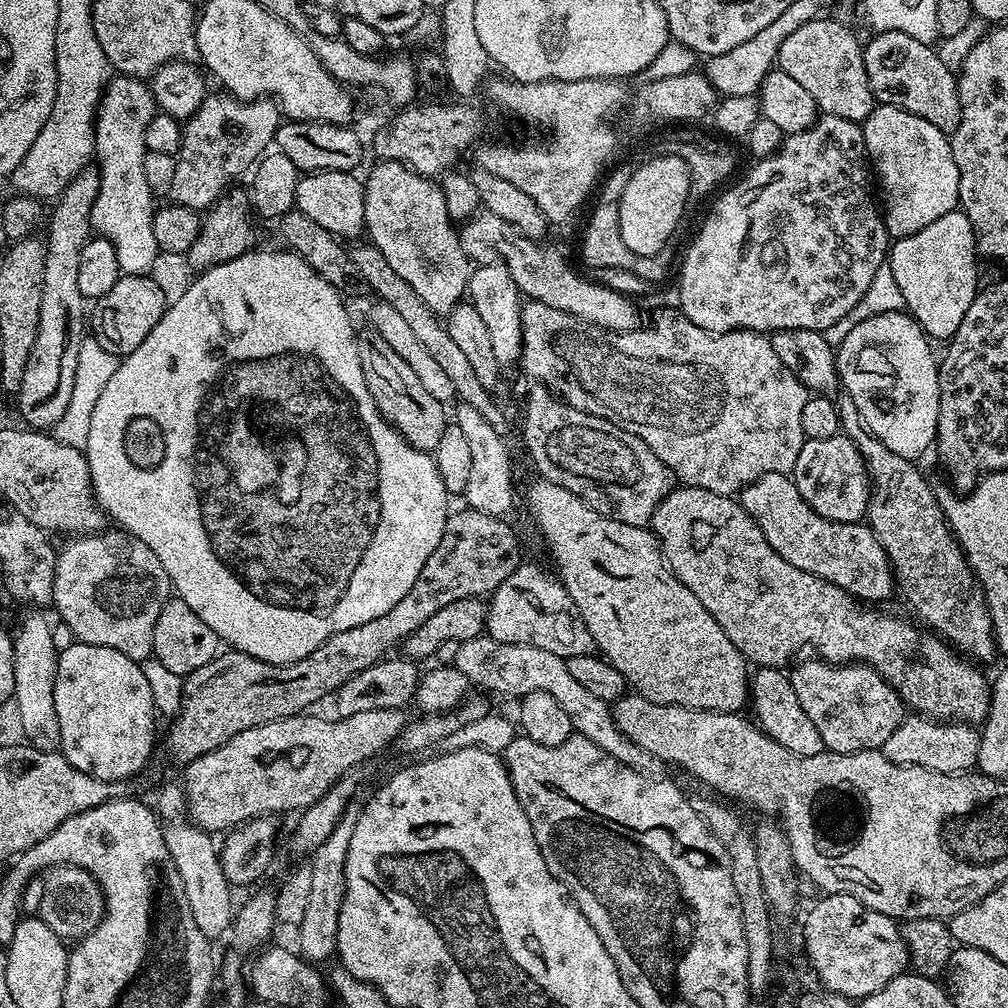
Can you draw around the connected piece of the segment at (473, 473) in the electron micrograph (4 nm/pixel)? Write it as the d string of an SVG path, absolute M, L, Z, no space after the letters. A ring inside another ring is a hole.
M460 402L455 408L454 422L462 430L470 449L470 482L466 482L463 499L468 499L465 500L467 507L482 514L507 517L507 512L512 508L512 456L508 453L509 441L499 437L497 431L472 406Z

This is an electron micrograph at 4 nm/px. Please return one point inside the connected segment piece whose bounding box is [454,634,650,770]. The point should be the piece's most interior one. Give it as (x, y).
(515, 670)

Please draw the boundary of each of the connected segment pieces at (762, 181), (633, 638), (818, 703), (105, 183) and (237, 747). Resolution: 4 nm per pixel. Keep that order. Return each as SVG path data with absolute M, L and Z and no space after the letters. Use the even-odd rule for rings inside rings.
M821 115L816 123L811 124L806 130L785 135L779 150L772 156L757 159L753 164L753 168L733 188L725 187L715 197L716 205L713 206L708 221L701 226L700 233L693 238L692 245L684 256L684 265L680 268L679 311L683 312L690 322L694 322L694 326L707 332L771 334L778 330L814 330L824 333L830 326L834 326L834 322L838 322L838 318L846 318L846 314L850 314L850 310L858 306L862 294L870 290L870 282L874 282L874 274L878 274L878 270L886 263L890 251L890 237L884 225L881 205L877 197L875 200L871 190L868 189L871 184L873 187L874 180L870 175L868 154L864 151L863 127L846 118Z
M543 478L535 479L529 482L528 489L524 492L525 498L528 499L528 508L536 515L536 524L540 527L545 542L548 543L548 552L556 559L555 571L559 579L564 581L564 588L570 594L570 598L574 598L574 606L578 606L582 622L586 622L586 630L590 630L590 638L598 649L599 655L609 660L624 675L625 681L631 687L633 684L636 687L633 689L650 702L681 704L687 708L701 708L707 712L740 712L743 704L745 707L750 700L750 665L738 650L738 646L734 646L734 642L726 638L726 630L722 630L722 626L714 622L710 610L706 610L706 606L702 606L702 602L698 602L698 598L694 598L694 594L690 594L686 585L669 570L667 562L664 561L664 553L660 551L660 541L647 527L639 528L630 526L626 522L606 518L595 512L593 508L589 508L582 498L578 498L578 494L557 484L551 484Z
M819 658L811 659L791 669L790 679L798 703L806 710L806 718L822 734L825 749L842 754L883 749L886 738L906 719L906 705L900 695L869 664L837 666Z
M113 75L104 88L104 97L100 99L100 109L96 112L96 147L94 164L100 173L98 194L90 210L91 231L104 236L114 248L121 273L126 276L142 276L151 273L156 264L156 256L161 255L158 242L154 242L152 213L154 197L150 186L146 186L146 177L142 171L142 162L146 151L146 128L152 117L158 112L151 87L143 79L134 76Z
M399 708L362 710L336 720L312 715L287 716L242 730L218 750L183 765L187 819L209 834L224 834L247 820L276 814L272 812L299 813L356 770L352 768L391 749L406 723Z

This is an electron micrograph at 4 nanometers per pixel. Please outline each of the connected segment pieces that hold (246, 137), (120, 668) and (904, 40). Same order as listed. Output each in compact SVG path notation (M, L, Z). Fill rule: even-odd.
M223 90L213 91L205 96L196 113L182 124L183 136L181 148L175 154L176 169L174 170L174 186L170 193L171 199L186 208L197 210L211 208L219 196L223 196L239 181L236 179L244 171L247 173L269 151L281 123L282 113L276 101L271 98L239 100L237 96Z
M72 642L69 648L59 649L54 674L54 714L58 714L59 751L70 766L94 778L126 781L139 777L152 754L152 743L158 740L158 713L143 667L137 661L126 658L126 654L110 650L110 646Z
M898 30L876 32L873 40L863 45L866 62L866 78L870 82L870 90L881 104L893 104L910 114L918 114L918 118L926 118L938 130L951 133L960 121L960 99L958 98L958 76L946 68L939 57L937 49L930 44L918 42L918 38L910 38L910 34L902 34Z

